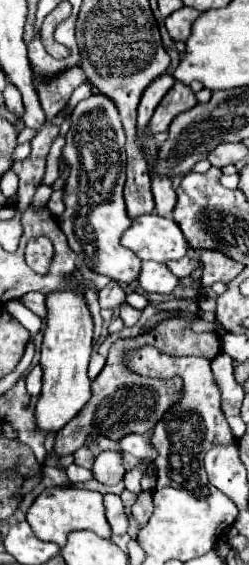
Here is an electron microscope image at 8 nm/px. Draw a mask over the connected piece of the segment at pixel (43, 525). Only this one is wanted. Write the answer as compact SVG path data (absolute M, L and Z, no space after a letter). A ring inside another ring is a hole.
M77 487L45 489L29 507L27 523L33 527L33 533L37 539L57 543L59 547L65 545L67 533L79 531L79 529L89 529L103 539L111 537L109 523L105 519L105 509L103 509L103 495L99 491L87 491L87 489L77 489Z

